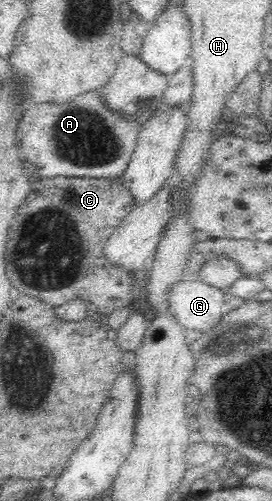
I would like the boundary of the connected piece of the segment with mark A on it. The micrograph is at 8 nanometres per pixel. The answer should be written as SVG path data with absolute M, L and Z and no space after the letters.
M96 92L81 94L66 104L38 103L27 106L16 126L23 162L31 176L46 178L122 178L140 134L138 121L108 112Z

